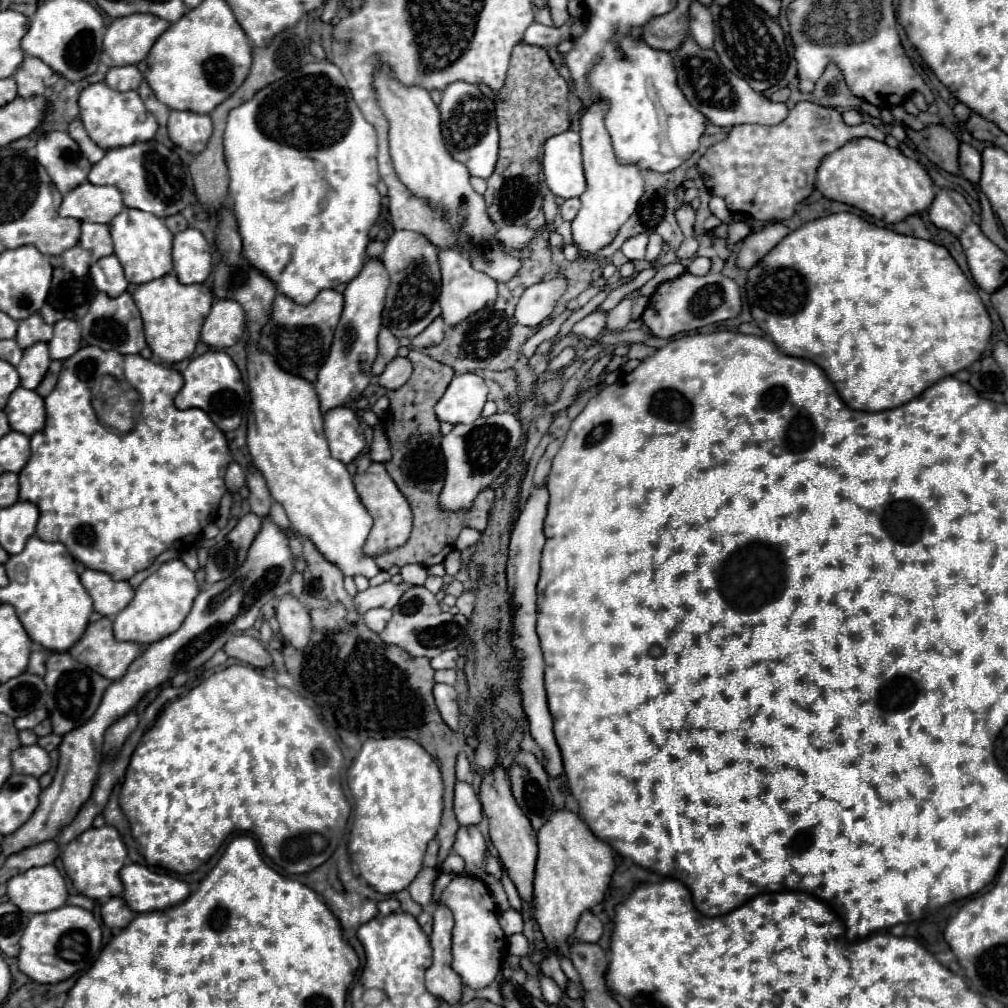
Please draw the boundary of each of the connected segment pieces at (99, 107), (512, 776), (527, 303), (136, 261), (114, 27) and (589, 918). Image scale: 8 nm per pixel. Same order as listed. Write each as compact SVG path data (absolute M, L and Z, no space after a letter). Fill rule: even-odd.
M103 82L89 84L79 96L79 108L81 108L79 118L87 134L103 150L129 146L133 142L147 142L157 132L157 120L147 112L147 108L143 106L143 100L135 90L117 92L117 90L111 90L109 86L103 86Z
M519 750L507 770L511 790L517 806L529 818L535 832L549 820L553 812L553 796L549 790L549 776L535 754Z
M555 278L549 282L539 282L527 288L515 308L517 324L539 326L555 308L555 302L565 292L565 280Z
M123 208L121 214L113 218L111 226L111 236L115 244L115 256L119 258L125 278L139 286L145 282L151 282L155 278L161 278L171 272L171 242L173 234L167 230L163 218L157 218L153 214L145 214L143 210L133 210L133 208Z
M131 14L109 24L103 50L111 56L113 66L139 64L147 58L155 40L167 30L169 22L153 14Z
M585 912L577 922L573 942L597 942L601 938L601 932L603 932L603 926L599 918L593 916L591 912Z

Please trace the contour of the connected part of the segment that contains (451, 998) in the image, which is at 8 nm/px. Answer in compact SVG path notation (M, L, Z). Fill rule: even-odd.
M437 906L433 912L433 964L425 974L427 990L449 1004L459 1002L463 982L459 974L451 968L451 932L453 932L453 912L447 906Z

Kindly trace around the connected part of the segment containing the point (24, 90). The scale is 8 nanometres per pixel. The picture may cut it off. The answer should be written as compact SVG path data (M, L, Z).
M25 58L19 70L15 72L13 80L19 86L19 96L21 98L31 98L31 96L45 96L45 80L53 76L53 70L43 64L39 58Z

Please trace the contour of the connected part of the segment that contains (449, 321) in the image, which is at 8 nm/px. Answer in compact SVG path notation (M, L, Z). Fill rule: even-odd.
M441 250L439 262L441 262L441 276L443 276L439 304L443 310L441 318L445 320L447 326L457 326L469 316L477 314L479 310L493 306L493 302L497 300L497 284L487 274L473 270L471 262L463 258L457 250Z

